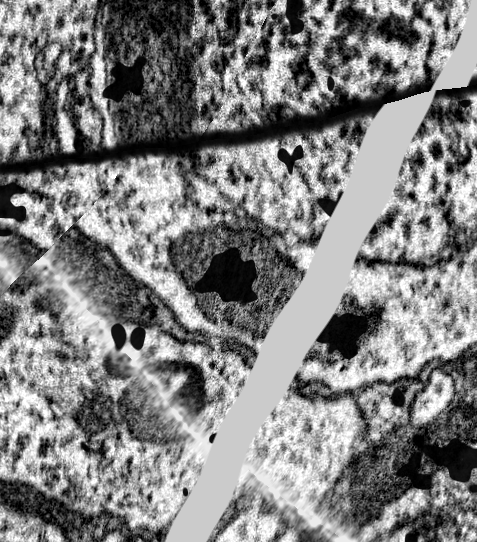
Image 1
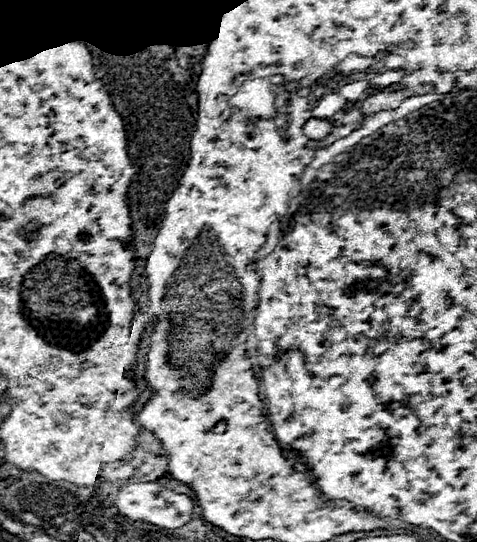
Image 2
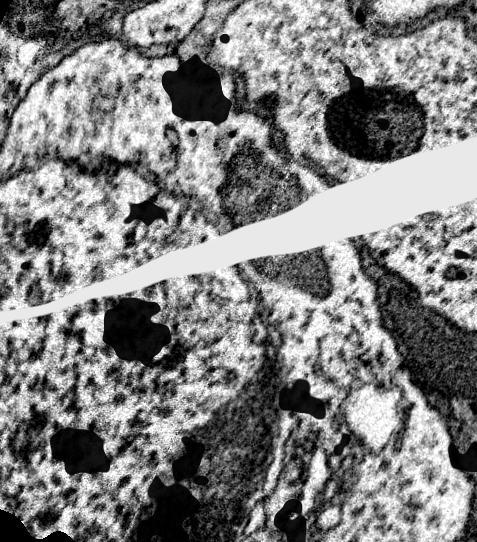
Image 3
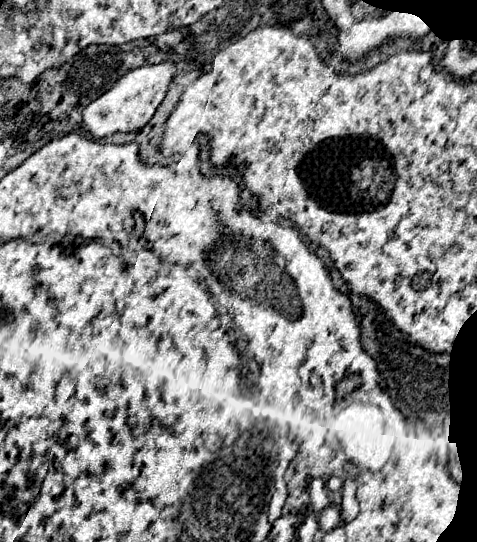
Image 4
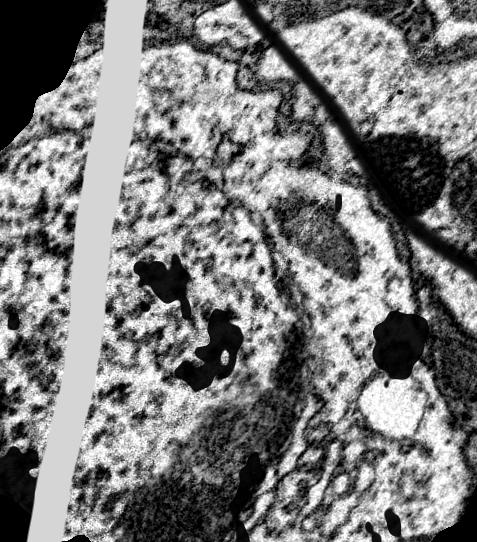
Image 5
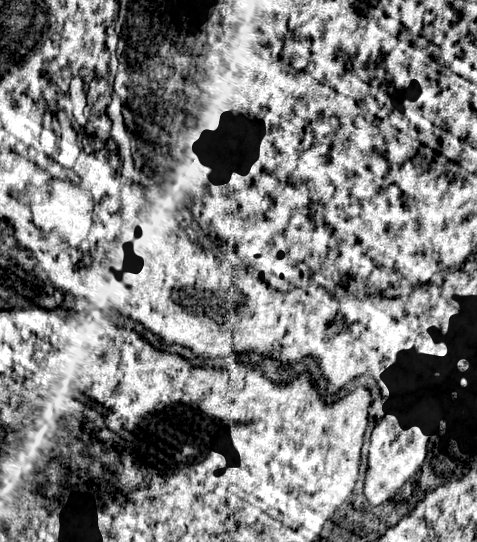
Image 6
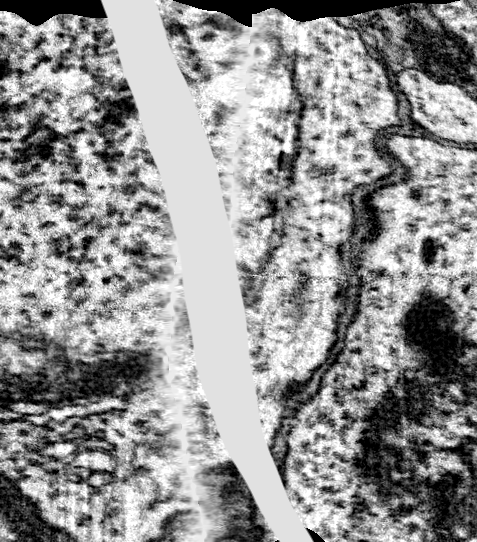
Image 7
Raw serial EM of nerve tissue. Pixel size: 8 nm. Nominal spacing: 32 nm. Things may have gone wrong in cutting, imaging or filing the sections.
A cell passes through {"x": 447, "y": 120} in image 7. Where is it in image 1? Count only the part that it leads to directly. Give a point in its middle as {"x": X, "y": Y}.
{"x": 427, "y": 405}

